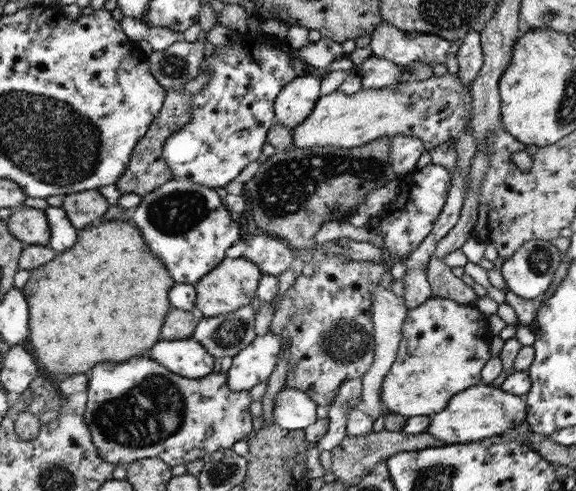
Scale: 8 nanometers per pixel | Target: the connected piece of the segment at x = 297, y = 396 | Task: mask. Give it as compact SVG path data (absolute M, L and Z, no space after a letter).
M284 387L275 396L273 422L286 430L304 430L317 420L317 404L299 389Z

